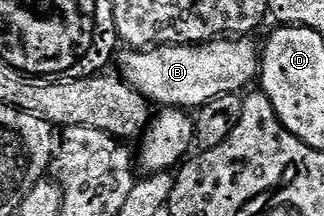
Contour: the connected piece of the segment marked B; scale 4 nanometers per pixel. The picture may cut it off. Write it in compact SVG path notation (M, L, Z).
M217 38L207 44L166 44L147 50L124 50L118 72L153 105L198 110L215 96L243 93L249 87L247 84L257 79L262 52L250 41L248 38Z

